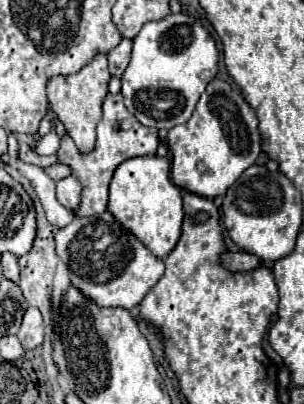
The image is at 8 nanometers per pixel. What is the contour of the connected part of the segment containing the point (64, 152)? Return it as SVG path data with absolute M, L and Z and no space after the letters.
M108 93L104 101L104 115L98 123L98 139L96 139L96 149L88 155L80 155L74 145L70 143L70 137L64 135L60 149L58 149L58 161L66 163L72 167L72 175L82 183L82 201L78 207L78 215L88 217L106 211L108 205L108 185L112 179L114 169L132 157L138 155L154 155L158 149L158 129L154 127L144 127L124 105L122 93Z

